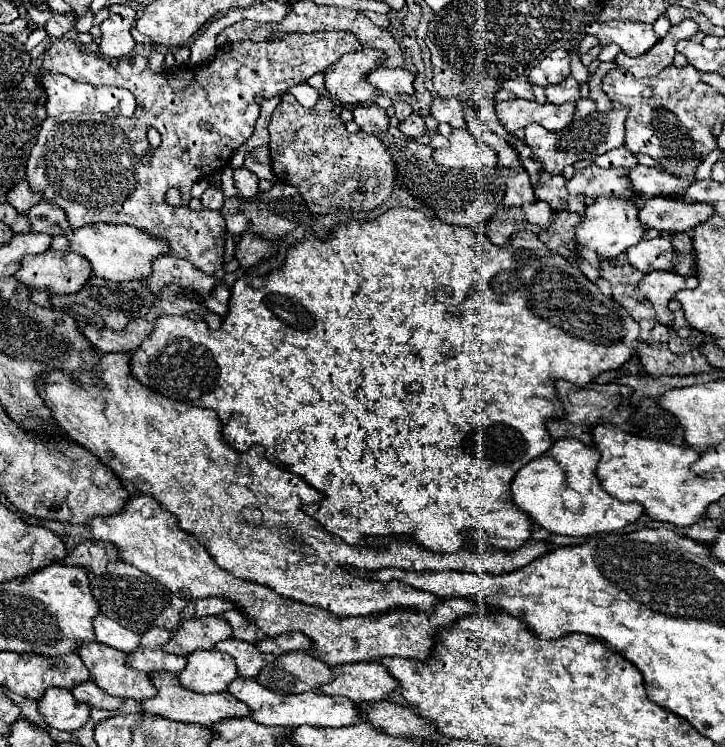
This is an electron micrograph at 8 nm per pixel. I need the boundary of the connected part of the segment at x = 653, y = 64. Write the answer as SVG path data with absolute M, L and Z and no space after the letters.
M684 20L676 26L672 26L672 30L646 54L638 56L638 58L630 58L624 52L620 52L616 56L616 64L624 70L628 70L630 74L634 74L636 78L644 78L644 76L656 76L660 70L664 70L666 66L672 64L672 54L674 54L674 46L682 40L682 38L690 38L698 32L698 24L692 20Z

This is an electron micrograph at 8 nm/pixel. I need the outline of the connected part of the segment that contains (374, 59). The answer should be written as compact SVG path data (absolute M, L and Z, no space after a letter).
M362 48L344 54L324 72L324 82L330 98L338 100L342 106L370 100L376 88L372 88L366 78L372 70L380 68L382 62L384 54L374 48Z

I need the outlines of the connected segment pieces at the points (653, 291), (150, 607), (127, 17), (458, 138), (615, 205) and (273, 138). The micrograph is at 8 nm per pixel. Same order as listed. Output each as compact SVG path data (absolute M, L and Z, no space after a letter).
M652 272L646 274L638 284L640 292L654 304L660 324L672 324L674 320L674 314L668 308L674 294L684 288L696 288L696 286L698 286L696 278L684 278L676 272Z
M122 560L108 562L104 574L92 576L90 590L100 604L100 612L106 614L108 618L114 618L116 622L120 622L124 628L128 628L132 632L144 632L144 630L152 628L154 622L160 628L176 630L182 622L180 612L182 612L186 600L174 596L164 584L148 578L148 574L140 572L138 568L134 568Z
M112 4L110 16L100 24L100 54L104 58L124 58L134 50L134 40L130 34L132 24L136 22L136 10L128 4Z
M452 130L450 144L442 150L434 150L432 160L448 168L496 168L496 154L486 144L474 140L468 130Z
M608 196L608 198L598 198L592 206L586 208L582 222L576 226L576 236L578 236L580 248L594 250L602 258L616 258L618 254L626 252L630 246L640 242L646 230L648 228L644 228L644 224L640 222L638 208L632 200Z
M286 92L282 102L276 106L270 120L270 152L272 152L272 168L280 182L288 182L296 186L308 204L312 214L342 214L342 212L368 212L380 206L390 198L394 190L396 166L392 162L390 152L384 142L376 136L368 136L364 132L352 134L346 130L340 116L334 112L334 104L330 98L320 98L314 108L304 108L298 100Z

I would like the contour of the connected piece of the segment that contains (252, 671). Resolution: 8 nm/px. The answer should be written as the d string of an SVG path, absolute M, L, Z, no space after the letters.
M228 638L224 642L218 642L214 646L214 650L230 654L236 660L236 670L242 678L256 678L256 674L266 666L268 656L262 654L260 650L256 650L254 644L248 642L240 642L234 638Z

